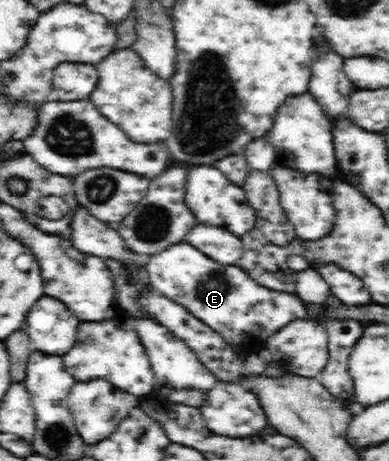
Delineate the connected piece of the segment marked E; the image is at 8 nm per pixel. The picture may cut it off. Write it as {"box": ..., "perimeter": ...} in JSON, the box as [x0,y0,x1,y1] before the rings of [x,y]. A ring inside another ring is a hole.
{"box":[147,243,307,356],"perimeter":[[[177,243],[159,255],[151,255],[147,271],[147,285],[156,293],[185,306],[247,356],[265,348],[266,341],[290,321],[307,318],[307,309],[295,294],[267,289],[239,266],[223,265],[189,243]]]}

